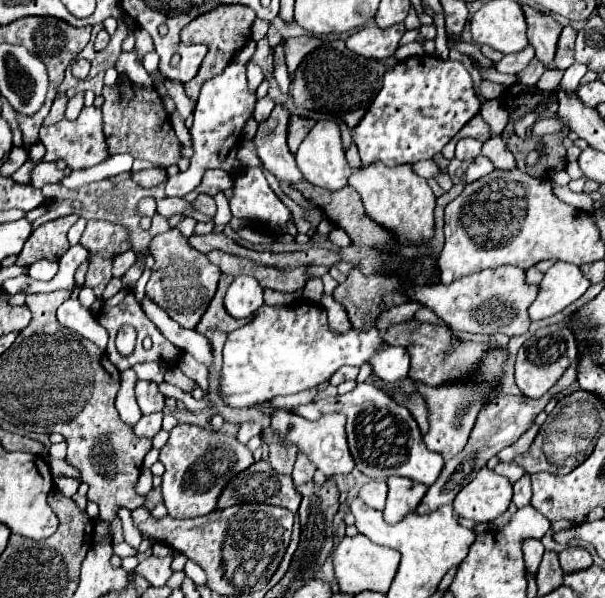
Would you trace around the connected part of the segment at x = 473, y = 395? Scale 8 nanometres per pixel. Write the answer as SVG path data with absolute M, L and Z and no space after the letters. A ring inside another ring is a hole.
M491 350L487 356L483 356L483 368L481 368L481 378L479 384L453 384L453 386L439 386L439 388L429 388L421 382L415 382L417 390L425 396L427 406L429 406L429 432L425 434L425 444L429 450L439 452L443 460L449 460L457 452L461 452L467 444L469 432L475 424L475 418L479 410L485 406L487 394L493 386L493 382L501 380L503 376L503 364L507 358L507 350Z

